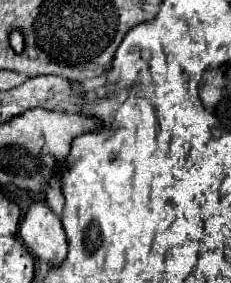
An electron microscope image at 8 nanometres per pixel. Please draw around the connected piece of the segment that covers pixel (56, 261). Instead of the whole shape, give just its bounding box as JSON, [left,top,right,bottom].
[18,201,68,267]

